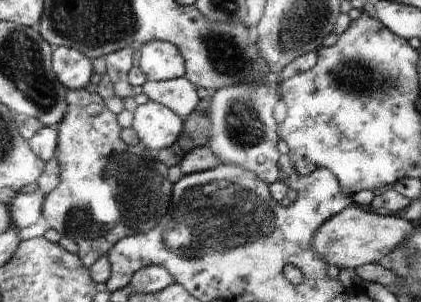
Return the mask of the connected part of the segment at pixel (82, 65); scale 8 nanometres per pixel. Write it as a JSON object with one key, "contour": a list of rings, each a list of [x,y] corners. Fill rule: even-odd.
{"contour":[[[66,46],[55,48],[54,71],[70,90],[86,89],[94,77],[94,63],[79,49]]]}

